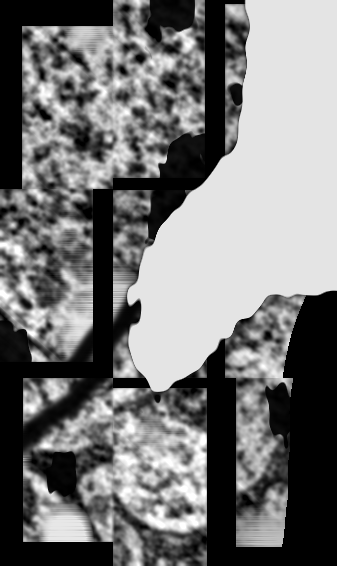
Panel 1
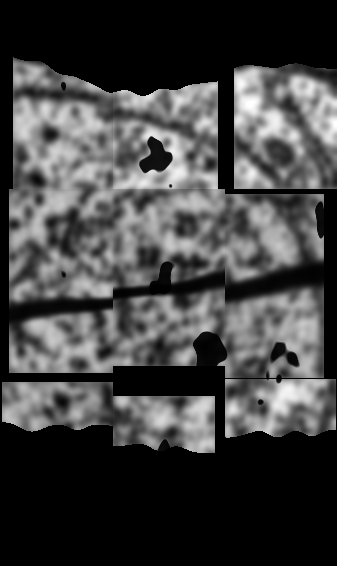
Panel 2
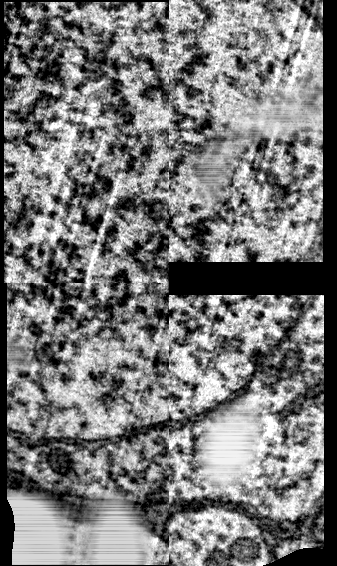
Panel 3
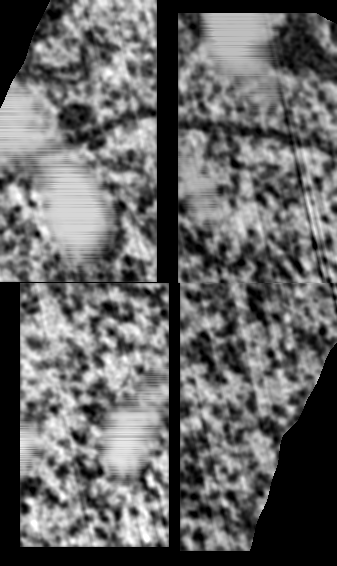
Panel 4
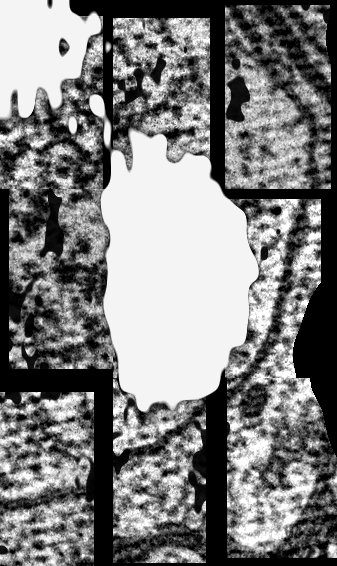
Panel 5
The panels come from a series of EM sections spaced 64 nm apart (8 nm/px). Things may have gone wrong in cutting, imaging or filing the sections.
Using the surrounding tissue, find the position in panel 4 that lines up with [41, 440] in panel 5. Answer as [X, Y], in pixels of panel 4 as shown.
[282, 195]

